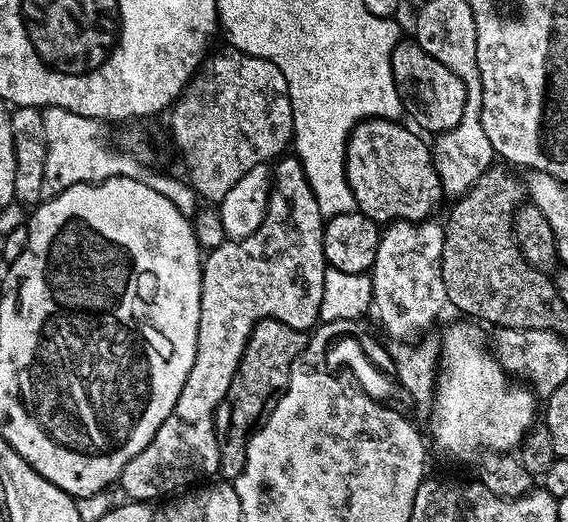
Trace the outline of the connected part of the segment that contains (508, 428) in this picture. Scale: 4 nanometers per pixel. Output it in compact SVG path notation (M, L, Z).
M469 320L461 321L465 322L453 323L446 328L445 335L440 335L439 338L439 371L431 407L433 442L447 457L454 458L457 462L465 462L473 457L476 459L482 452L516 451L524 440L525 433L535 424L536 418L533 417L536 414L538 417L539 406L535 395L532 389L511 380L510 375L505 373L487 345L487 338L481 335L482 327Z

